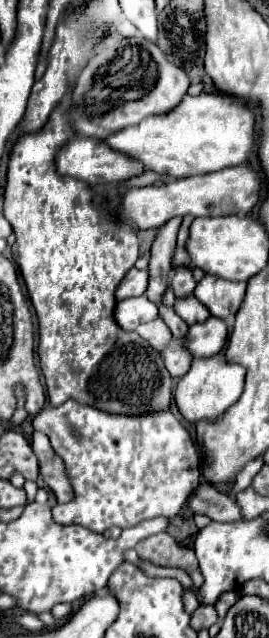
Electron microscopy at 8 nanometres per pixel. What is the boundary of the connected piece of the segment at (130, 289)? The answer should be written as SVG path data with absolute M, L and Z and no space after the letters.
M131 268L131 270L125 274L125 278L121 280L121 284L117 286L115 298L117 298L117 300L125 300L125 298L131 298L131 296L141 296L141 294L145 294L145 290L147 290L147 280L149 280L147 270Z

